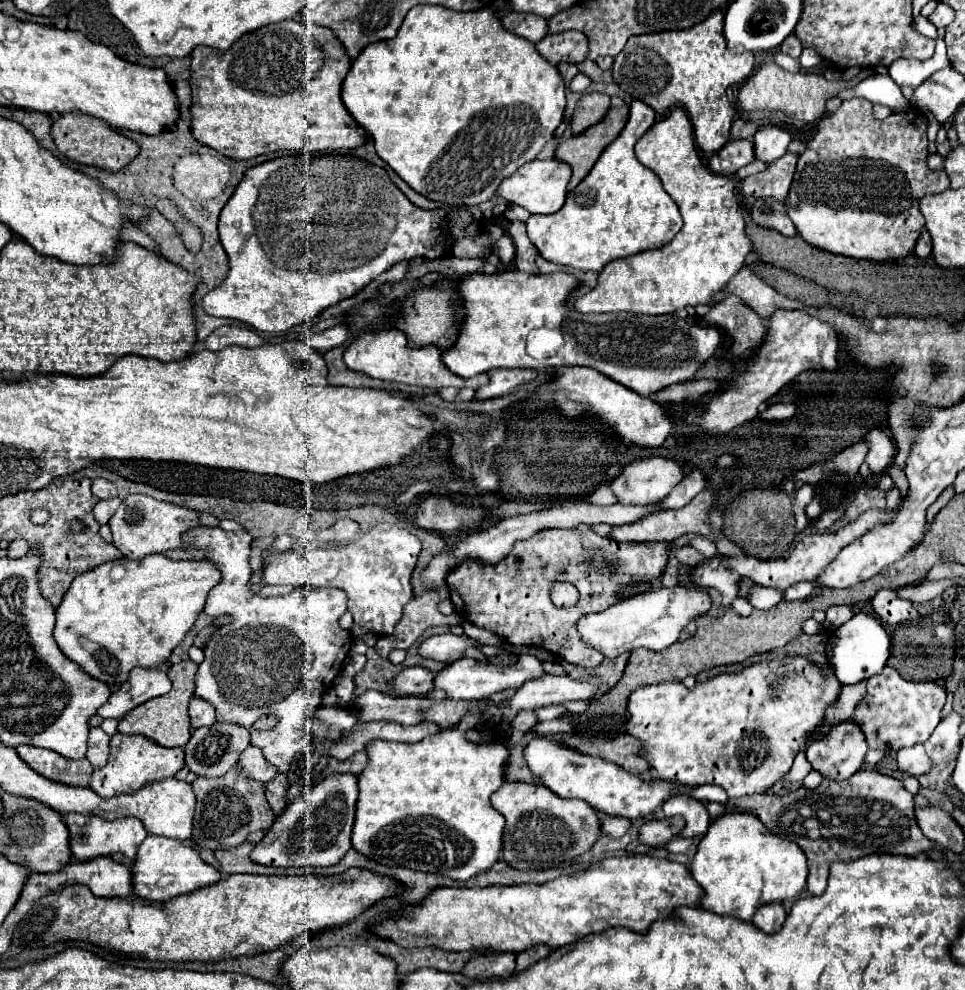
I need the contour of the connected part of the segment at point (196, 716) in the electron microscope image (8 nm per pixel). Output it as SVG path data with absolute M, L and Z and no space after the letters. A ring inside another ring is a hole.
M200 698L190 700L188 714L190 714L190 720L192 720L192 728L212 726L216 722L216 708L210 702L204 702Z

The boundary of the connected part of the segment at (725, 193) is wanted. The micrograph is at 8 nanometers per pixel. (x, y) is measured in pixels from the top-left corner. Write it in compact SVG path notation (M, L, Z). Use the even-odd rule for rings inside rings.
M682 108L670 110L670 114L664 120L648 128L648 132L636 142L636 156L646 168L650 168L662 180L664 190L672 196L672 200L680 208L684 226L676 234L676 238L662 248L644 250L636 256L628 256L628 258L610 262L600 272L598 284L590 292L576 298L574 308L582 314L632 312L632 314L662 316L662 314L674 314L688 306L712 304L714 296L724 290L726 282L730 282L744 268L746 256L752 252L752 242L748 242L748 236L744 234L744 218L742 218L738 198L736 198L738 180L734 176L712 174L702 164L702 158L692 138L692 124L688 122L688 116Z

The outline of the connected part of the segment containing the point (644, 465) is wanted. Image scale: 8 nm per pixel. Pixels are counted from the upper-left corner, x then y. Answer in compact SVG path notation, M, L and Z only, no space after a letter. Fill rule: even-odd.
M666 458L634 460L608 486L620 504L654 504L684 478L682 468Z

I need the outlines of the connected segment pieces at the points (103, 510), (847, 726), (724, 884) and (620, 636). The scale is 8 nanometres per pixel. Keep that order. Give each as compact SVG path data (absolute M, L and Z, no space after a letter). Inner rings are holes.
M110 498L110 500L100 500L94 506L94 516L100 524L108 524L108 520L112 518L112 514L116 512L116 508L120 506L120 498Z
M852 720L838 724L824 738L814 740L806 748L812 768L830 778L848 778L862 768L866 752L866 736L858 724L852 724Z
M726 812L710 824L698 844L690 872L704 888L704 898L700 902L704 910L740 920L752 920L754 908L768 902L796 898L806 888L808 864L806 854L800 852L796 842L774 836L754 814Z
M682 586L658 588L628 598L624 602L618 602L604 612L582 616L576 622L576 630L588 646L600 650L606 658L616 658L634 648L648 648L658 652L674 644L680 638L680 632L686 628L686 624L704 614L708 608L710 596L700 588L698 590L694 588L688 590Z

